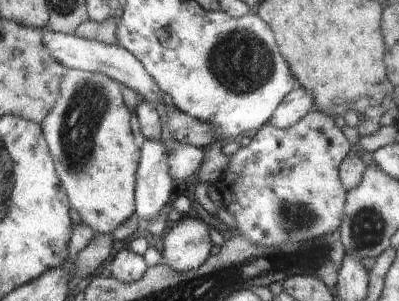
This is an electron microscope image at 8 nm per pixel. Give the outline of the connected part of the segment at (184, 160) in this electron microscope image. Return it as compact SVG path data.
M176 144L169 154L169 171L175 183L192 176L204 160L204 147Z

